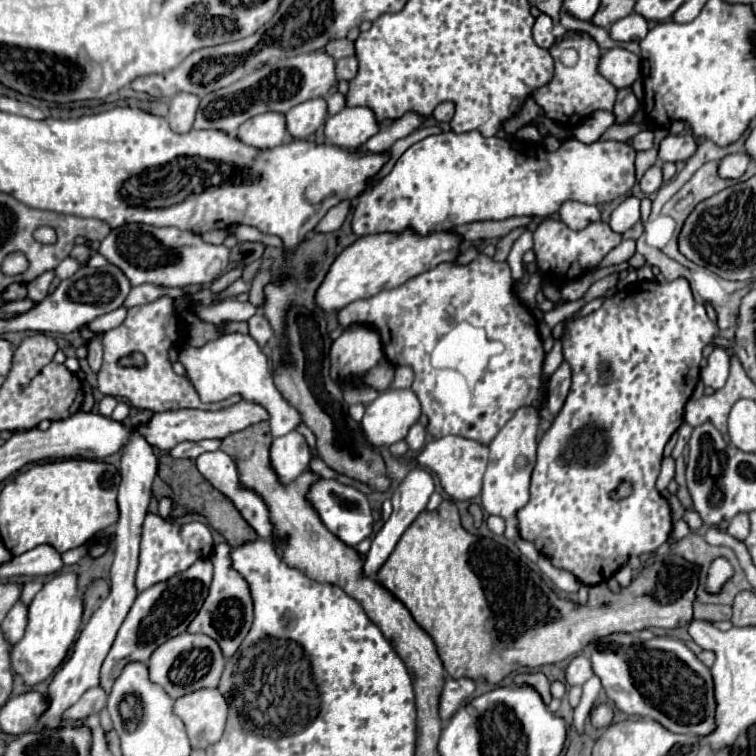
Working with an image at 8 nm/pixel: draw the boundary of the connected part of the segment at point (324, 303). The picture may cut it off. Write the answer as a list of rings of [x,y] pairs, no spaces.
[[[406,229],[402,233],[364,235],[338,255],[316,293],[316,303],[324,311],[336,311],[352,301],[368,299],[384,289],[398,287],[404,281],[424,273],[424,269],[428,271],[444,261],[452,263],[460,253],[460,243],[462,239],[458,239],[458,235],[450,235],[450,231],[418,235],[414,229]]]

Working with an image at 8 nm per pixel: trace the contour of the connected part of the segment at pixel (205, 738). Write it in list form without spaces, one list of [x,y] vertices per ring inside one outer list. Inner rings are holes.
[[[200,689],[174,701],[174,715],[184,721],[192,747],[206,749],[222,737],[228,703],[218,689]]]

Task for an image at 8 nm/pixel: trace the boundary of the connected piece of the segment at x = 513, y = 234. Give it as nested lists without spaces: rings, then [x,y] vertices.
[[[514,229],[514,231],[510,231],[506,237],[502,237],[502,239],[496,243],[496,255],[494,255],[494,259],[496,259],[496,261],[506,261],[512,243],[514,243],[520,235],[522,235],[522,229]]]

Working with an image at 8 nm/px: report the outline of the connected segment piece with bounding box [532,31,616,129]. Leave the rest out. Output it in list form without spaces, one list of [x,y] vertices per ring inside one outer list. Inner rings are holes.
[[[568,31],[562,39],[558,39],[554,43],[554,47],[550,47],[550,55],[554,57],[556,69],[554,69],[554,77],[550,79],[550,83],[546,83],[544,87],[538,87],[532,97],[534,101],[544,109],[544,113],[552,119],[558,121],[560,125],[574,129],[578,127],[588,115],[592,115],[594,111],[602,109],[602,111],[612,111],[614,103],[616,103],[616,87],[606,81],[600,73],[598,73],[598,57],[600,57],[600,47],[594,43],[594,39],[590,39],[590,35],[584,35],[580,31]],[[564,49],[576,49],[580,55],[580,61],[574,67],[564,67],[560,63],[560,53]]]

